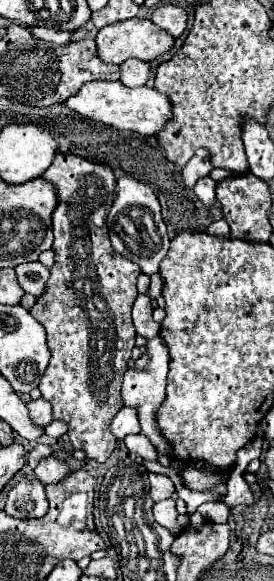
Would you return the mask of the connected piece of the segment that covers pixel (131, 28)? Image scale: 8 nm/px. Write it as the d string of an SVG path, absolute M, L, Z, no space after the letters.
M128 18L128 20L116 22L116 24L108 24L108 26L100 28L100 32L96 36L98 54L104 62L110 62L110 64L120 64L128 58L138 58L138 60L150 62L150 60L158 58L160 54L164 54L172 44L174 44L174 38L166 30L158 28L154 22L150 22L146 18Z

